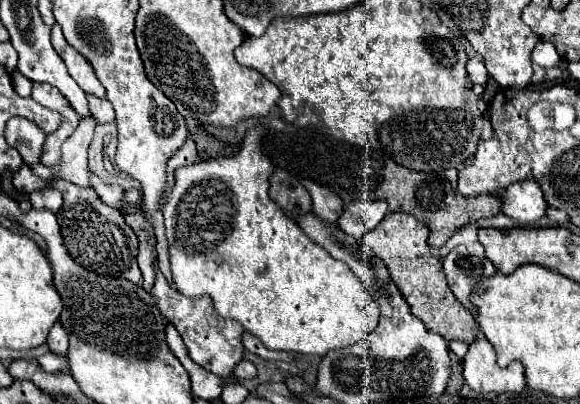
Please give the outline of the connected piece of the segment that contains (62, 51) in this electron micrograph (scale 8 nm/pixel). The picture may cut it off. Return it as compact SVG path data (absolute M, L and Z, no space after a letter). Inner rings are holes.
M54 25L54 27L52 27L52 45L54 45L56 53L62 57L62 61L66 63L70 77L82 87L82 91L84 91L84 93L90 93L90 95L94 95L94 97L98 97L98 99L106 99L104 87L102 87L100 81L96 79L92 65L88 65L88 61L86 61L80 53L76 53L76 49L72 49L72 47L66 43L60 25Z

